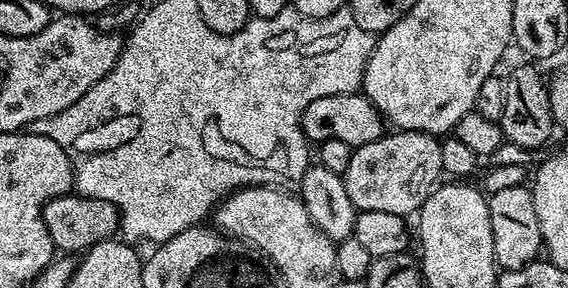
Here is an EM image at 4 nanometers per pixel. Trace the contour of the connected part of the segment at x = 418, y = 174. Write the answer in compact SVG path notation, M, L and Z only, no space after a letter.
M394 130L354 150L351 165L347 165L343 176L347 197L351 197L358 211L412 216L420 211L425 199L438 186L443 175L442 165L438 136L422 131Z

